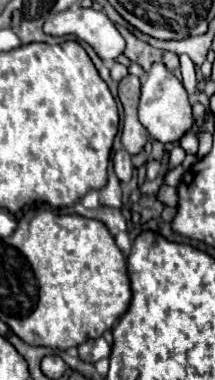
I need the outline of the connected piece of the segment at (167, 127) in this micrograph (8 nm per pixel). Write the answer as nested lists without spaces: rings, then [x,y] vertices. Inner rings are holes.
[[[154,63],[148,71],[148,77],[142,85],[142,95],[140,95],[140,105],[138,105],[138,119],[148,129],[148,133],[162,143],[174,143],[174,141],[182,139],[182,135],[194,123],[188,93],[184,89],[182,81],[164,63]]]

